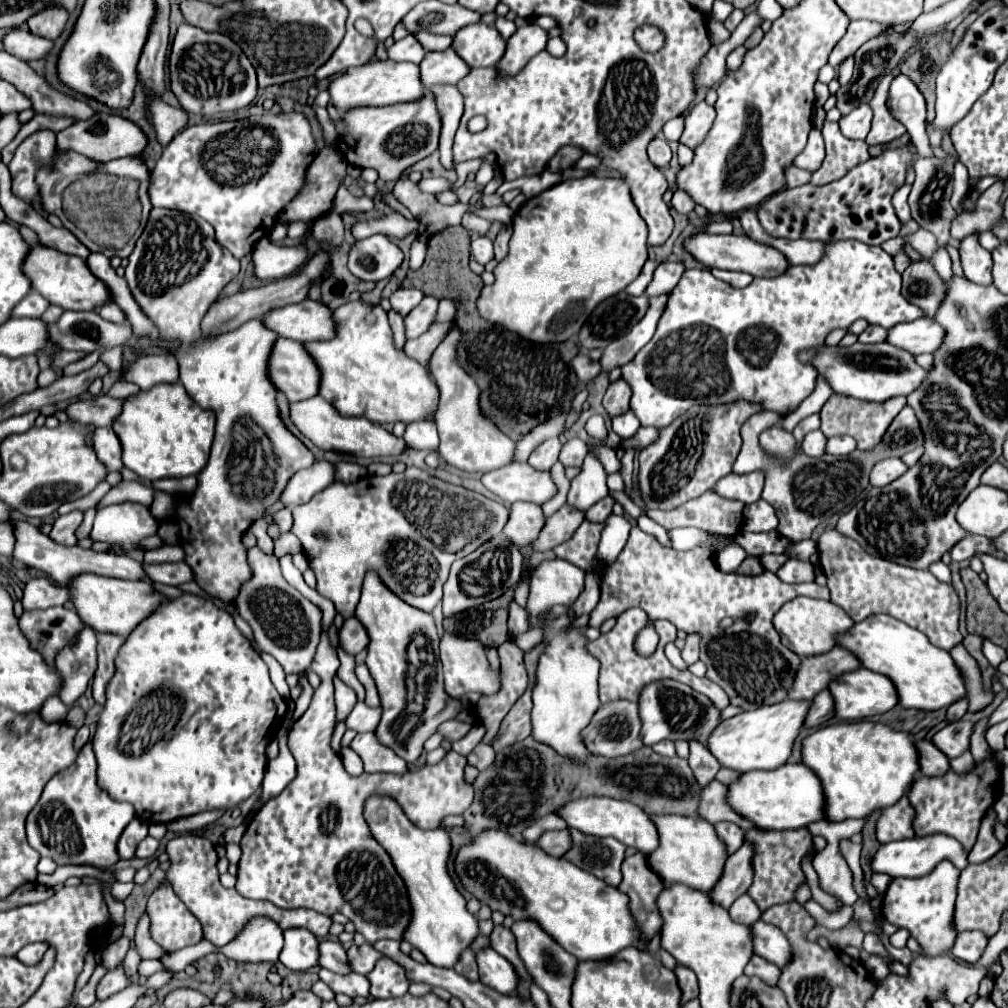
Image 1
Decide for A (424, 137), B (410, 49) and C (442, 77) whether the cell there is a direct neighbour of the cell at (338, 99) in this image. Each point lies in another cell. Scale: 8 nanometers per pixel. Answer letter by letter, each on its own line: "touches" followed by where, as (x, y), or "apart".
A: touches (385, 105)
B: touches (403, 61)
C: touches (419, 77)

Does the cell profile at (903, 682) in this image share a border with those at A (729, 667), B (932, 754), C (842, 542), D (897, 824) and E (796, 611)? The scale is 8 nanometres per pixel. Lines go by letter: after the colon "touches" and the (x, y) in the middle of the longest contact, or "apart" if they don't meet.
A: touches (853, 653)
B: apart
C: touches (907, 625)
D: apart
E: touches (841, 634)

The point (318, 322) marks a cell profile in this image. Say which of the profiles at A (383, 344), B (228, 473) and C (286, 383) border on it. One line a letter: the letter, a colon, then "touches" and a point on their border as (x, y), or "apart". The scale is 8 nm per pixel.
A: touches (328, 339)
B: touches (269, 327)
C: touches (292, 339)

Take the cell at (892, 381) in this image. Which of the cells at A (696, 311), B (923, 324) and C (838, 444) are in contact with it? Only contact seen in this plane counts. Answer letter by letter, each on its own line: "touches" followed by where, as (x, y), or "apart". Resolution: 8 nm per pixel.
A: touches (810, 361)
B: touches (901, 347)
C: apart

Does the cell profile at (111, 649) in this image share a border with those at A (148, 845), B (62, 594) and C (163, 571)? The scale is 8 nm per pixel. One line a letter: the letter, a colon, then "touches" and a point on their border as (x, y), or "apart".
A: apart
B: apart
C: apart

